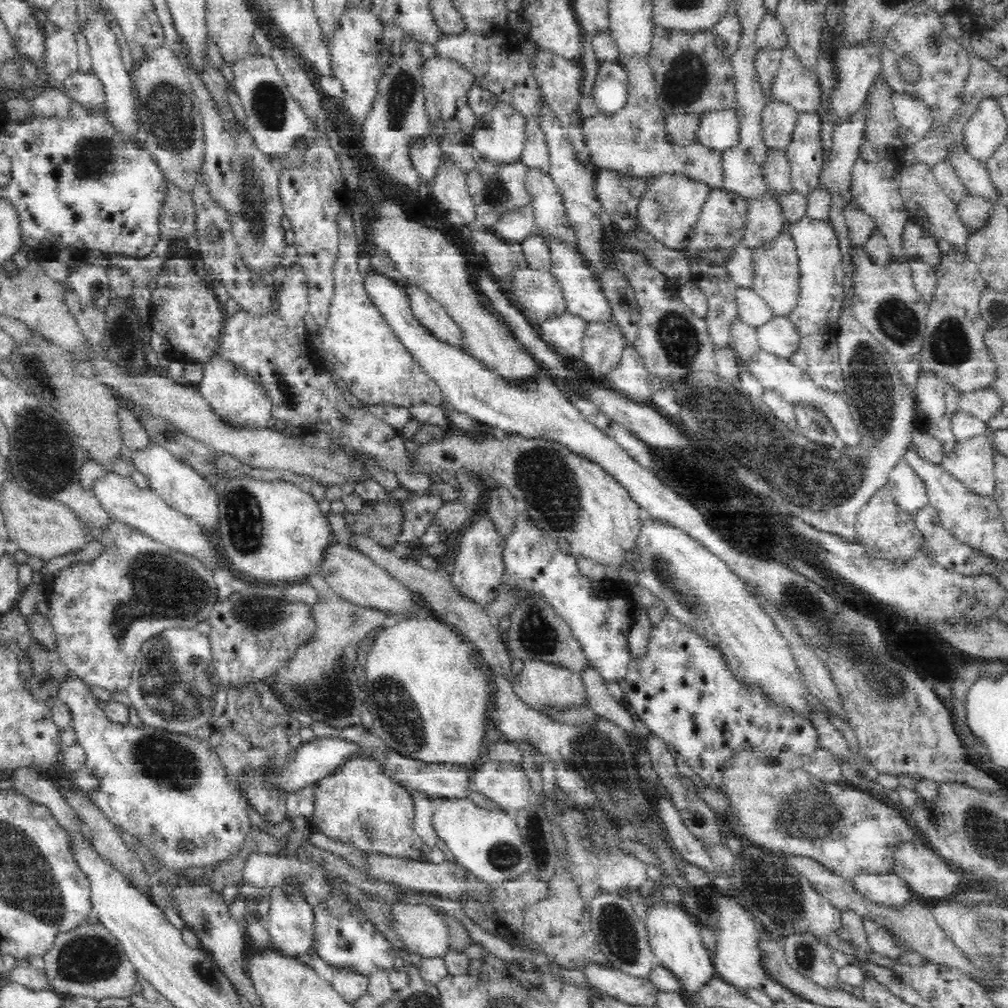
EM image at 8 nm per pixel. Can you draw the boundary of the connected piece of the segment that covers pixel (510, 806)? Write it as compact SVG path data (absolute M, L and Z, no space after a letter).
M492 758L472 776L479 792L507 810L526 809L534 803L530 780L517 763Z

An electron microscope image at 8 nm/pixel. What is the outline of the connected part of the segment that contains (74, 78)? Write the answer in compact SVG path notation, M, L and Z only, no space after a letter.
M76 70L64 77L64 93L75 102L90 118L103 116L104 97L101 82L93 73Z

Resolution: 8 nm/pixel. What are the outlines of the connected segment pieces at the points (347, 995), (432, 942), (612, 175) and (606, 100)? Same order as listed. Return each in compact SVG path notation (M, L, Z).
M311 955L311 966L314 970L326 977L330 984L334 987L334 990L338 991L342 998L345 998L348 1002L354 1002L357 998L360 998L367 989L368 978L360 976L359 974L344 974L335 973L330 970L321 960Z
M392 905L394 931L411 952L424 957L444 957L452 949L450 924L432 905Z
M600 168L597 176L597 193L601 203L614 212L623 228L637 224L638 194L649 178L628 179L618 171L606 168Z
M601 61L597 64L592 82L594 104L601 113L618 111L626 100L626 77L615 61Z

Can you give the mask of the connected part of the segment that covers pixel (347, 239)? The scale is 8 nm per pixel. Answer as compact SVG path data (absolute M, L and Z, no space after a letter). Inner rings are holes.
M348 205L343 206L335 218L340 255L334 270L335 281L327 326L321 333L326 357L334 371L346 382L347 388L364 404L407 407L412 403L426 401L440 405L442 397L437 382L420 366L386 321L358 273L359 246L351 209Z

